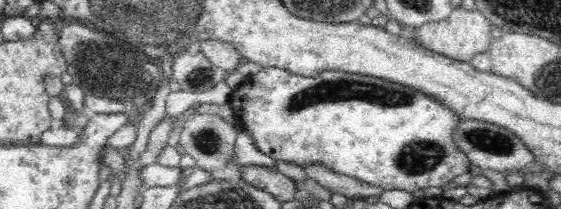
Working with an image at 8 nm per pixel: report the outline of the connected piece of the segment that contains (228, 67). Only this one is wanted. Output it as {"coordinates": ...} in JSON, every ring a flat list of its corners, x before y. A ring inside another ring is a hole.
{"coordinates":[[222,40,193,42,187,50,193,54,204,54,212,66,221,68,228,73,235,70,243,60,243,55,230,42]]}

